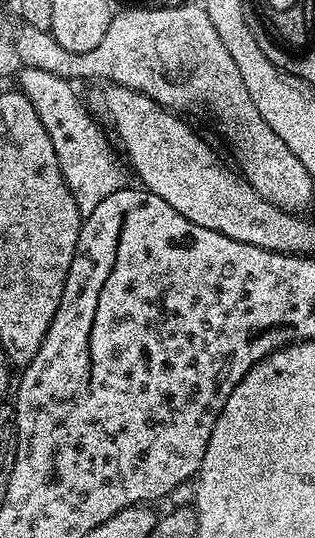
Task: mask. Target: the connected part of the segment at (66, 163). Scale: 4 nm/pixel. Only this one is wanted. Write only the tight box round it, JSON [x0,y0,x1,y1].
[17,66,124,216]

